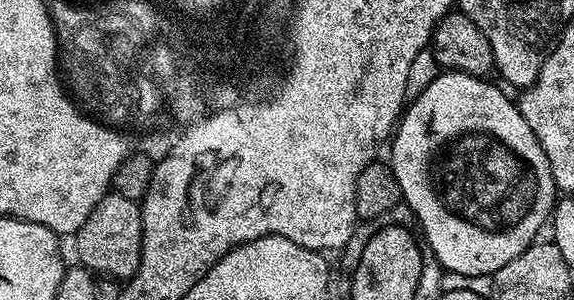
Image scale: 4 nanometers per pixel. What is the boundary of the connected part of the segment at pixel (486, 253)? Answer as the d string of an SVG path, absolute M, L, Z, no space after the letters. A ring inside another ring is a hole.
M443 71L420 93L410 98L390 138L389 166L400 189L402 204L411 208L423 228L426 248L435 252L440 270L491 277L505 263L517 259L540 236L539 228L548 224L557 202L555 180L537 143L537 135L525 123L518 104L510 101L491 79L468 73Z

